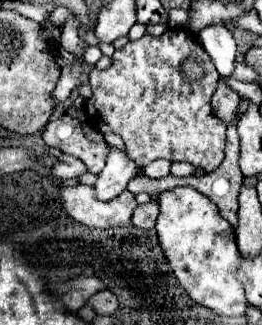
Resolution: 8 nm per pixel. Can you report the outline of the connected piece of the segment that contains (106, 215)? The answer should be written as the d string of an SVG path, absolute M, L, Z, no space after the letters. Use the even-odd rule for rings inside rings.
M92 186L62 188L60 200L72 220L90 228L130 226L130 216L136 208L134 194L122 192L118 198L102 202L96 200Z

